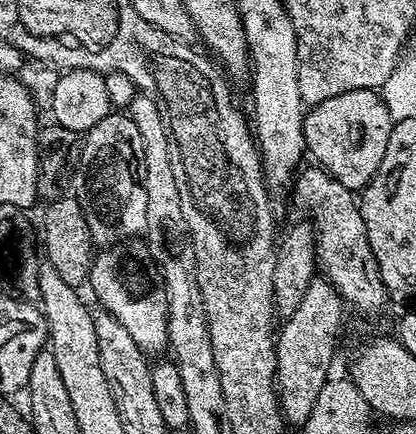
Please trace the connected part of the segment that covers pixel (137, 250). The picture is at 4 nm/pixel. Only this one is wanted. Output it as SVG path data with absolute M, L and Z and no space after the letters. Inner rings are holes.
M126 241L121 245L110 245L107 251L99 250L94 256L88 287L98 298L98 307L107 311L124 329L128 329L132 341L147 353L166 351L168 347L168 314L166 309L166 288L160 272L150 255L145 242Z

